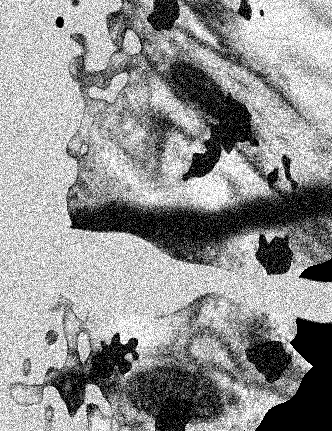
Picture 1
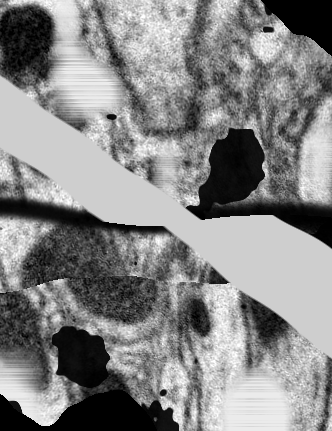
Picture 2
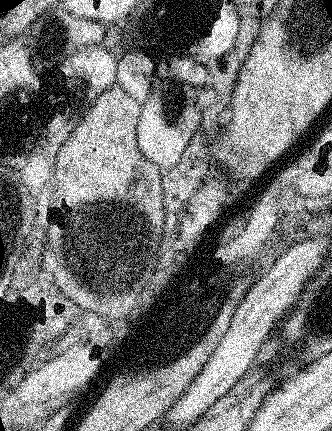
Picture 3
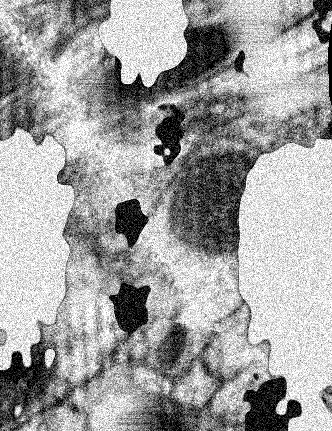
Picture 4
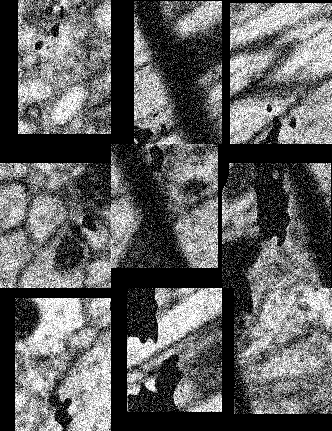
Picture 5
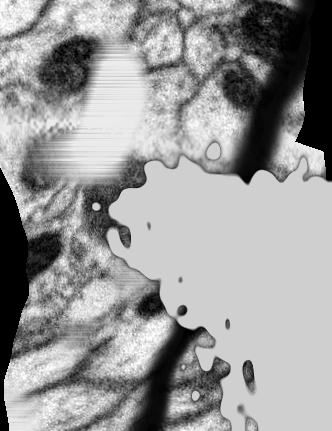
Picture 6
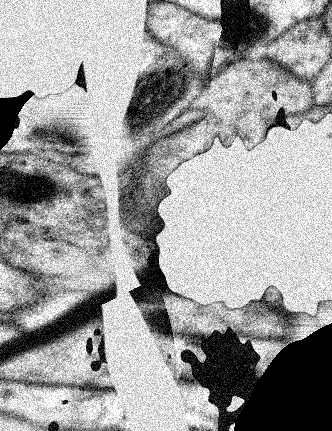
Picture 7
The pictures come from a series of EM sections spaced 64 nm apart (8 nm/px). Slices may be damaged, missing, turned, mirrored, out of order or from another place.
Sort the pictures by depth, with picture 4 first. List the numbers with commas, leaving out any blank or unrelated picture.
4, 3, 2, 5, 6, 1, 7

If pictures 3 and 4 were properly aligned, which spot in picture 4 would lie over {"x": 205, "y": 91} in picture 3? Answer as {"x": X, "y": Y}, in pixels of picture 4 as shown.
{"x": 131, "y": 357}

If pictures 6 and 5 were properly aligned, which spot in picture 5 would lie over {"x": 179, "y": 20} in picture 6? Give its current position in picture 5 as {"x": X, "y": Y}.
{"x": 31, "y": 180}

